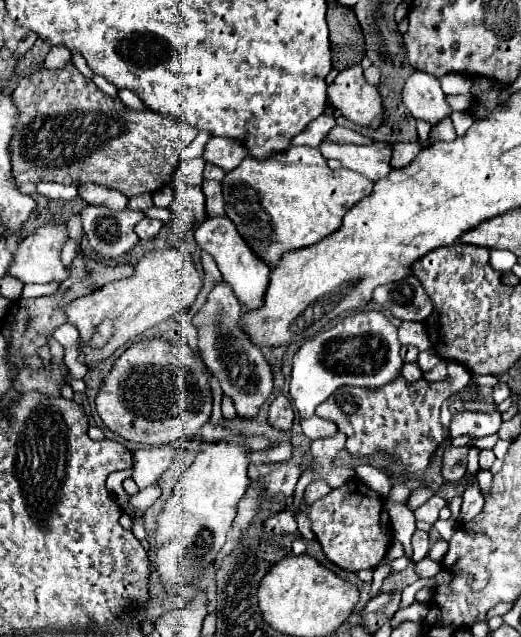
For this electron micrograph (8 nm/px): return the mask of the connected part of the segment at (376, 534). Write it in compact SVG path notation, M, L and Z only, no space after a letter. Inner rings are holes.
M359 480L333 488L325 498L309 506L309 518L323 554L341 570L359 572L373 568L391 544L391 528L381 526L381 496Z

